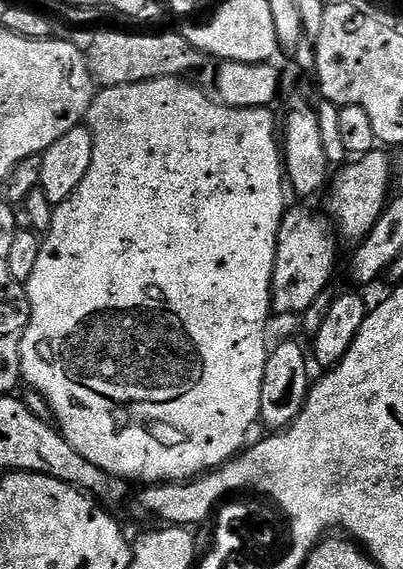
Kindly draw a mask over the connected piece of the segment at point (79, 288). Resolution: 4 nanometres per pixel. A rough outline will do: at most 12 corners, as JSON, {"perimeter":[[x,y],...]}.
{"perimeter":[[97,90],[20,374],[90,465],[260,419],[276,119]]}

